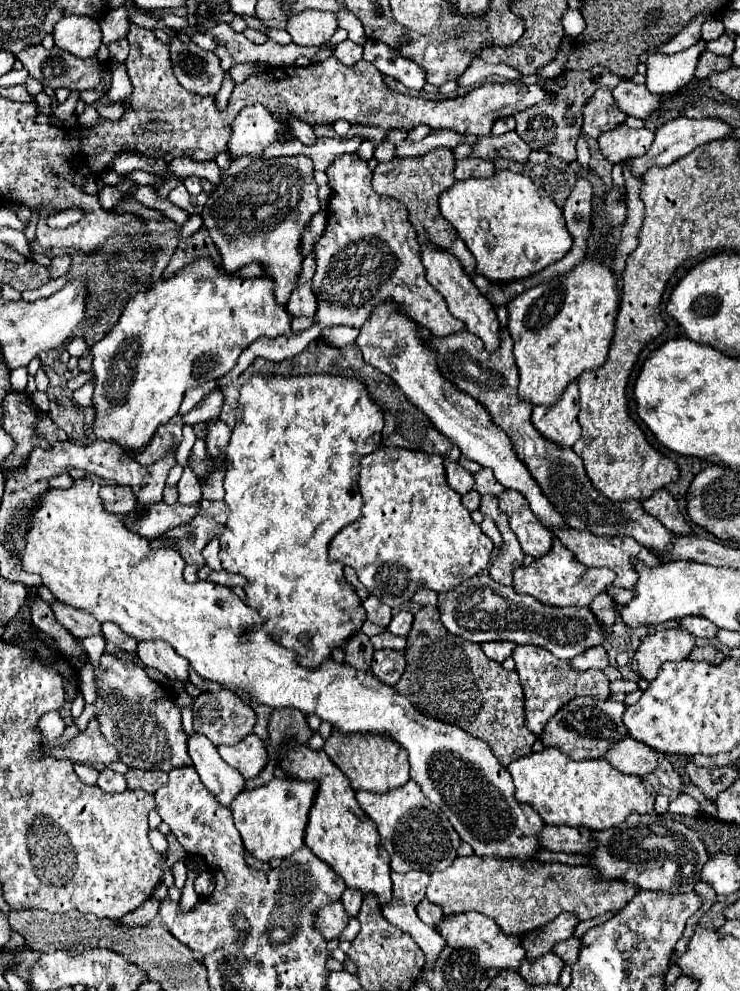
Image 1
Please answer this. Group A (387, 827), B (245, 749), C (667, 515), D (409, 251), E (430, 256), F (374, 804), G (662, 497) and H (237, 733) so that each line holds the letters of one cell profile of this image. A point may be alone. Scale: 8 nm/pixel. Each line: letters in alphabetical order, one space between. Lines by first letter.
A F
B
C G
D
E
H

